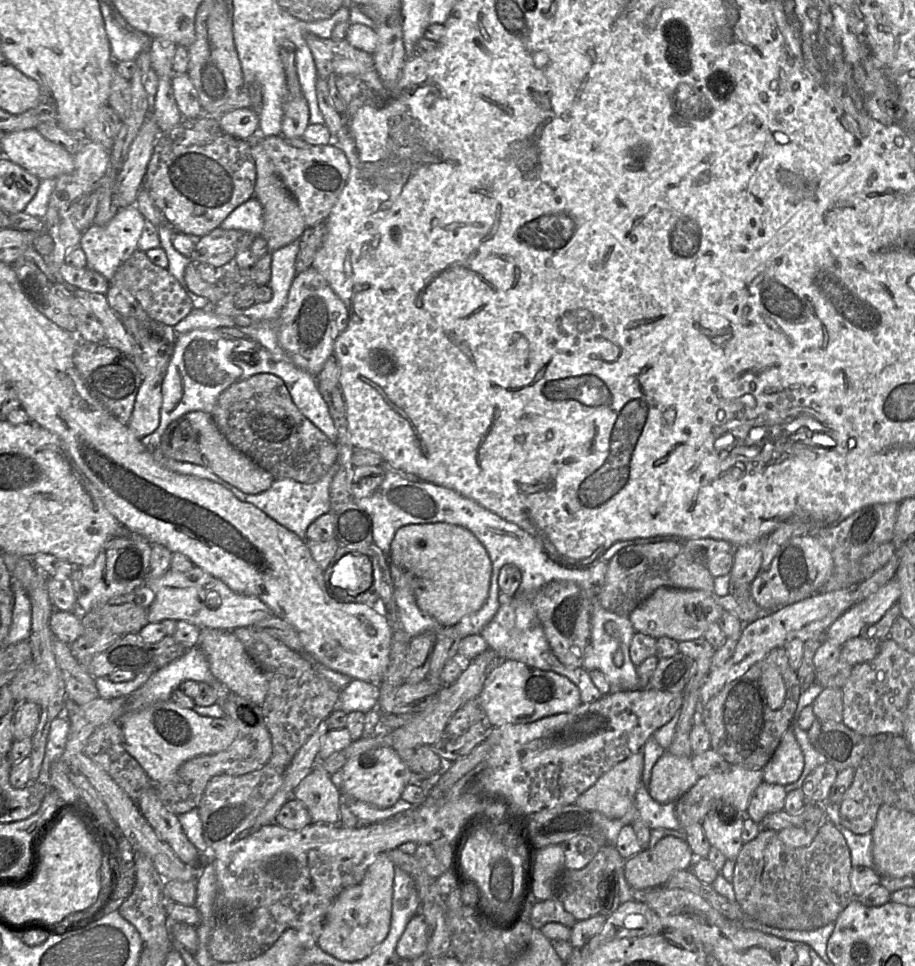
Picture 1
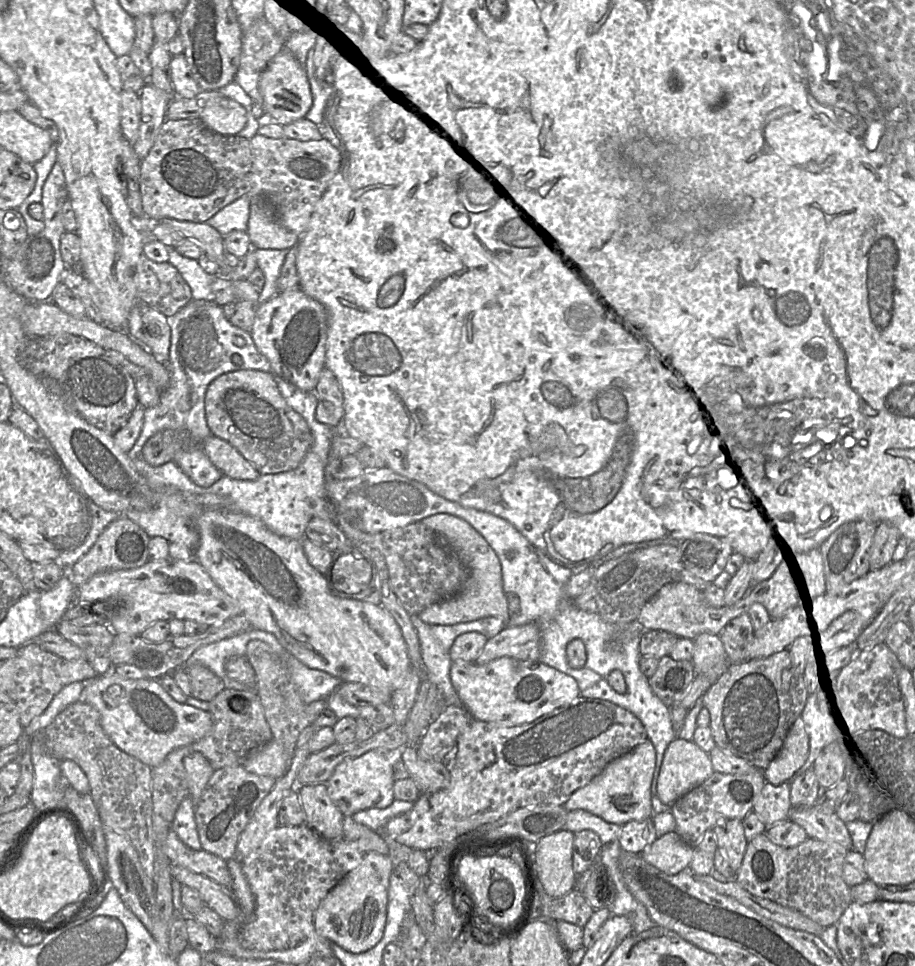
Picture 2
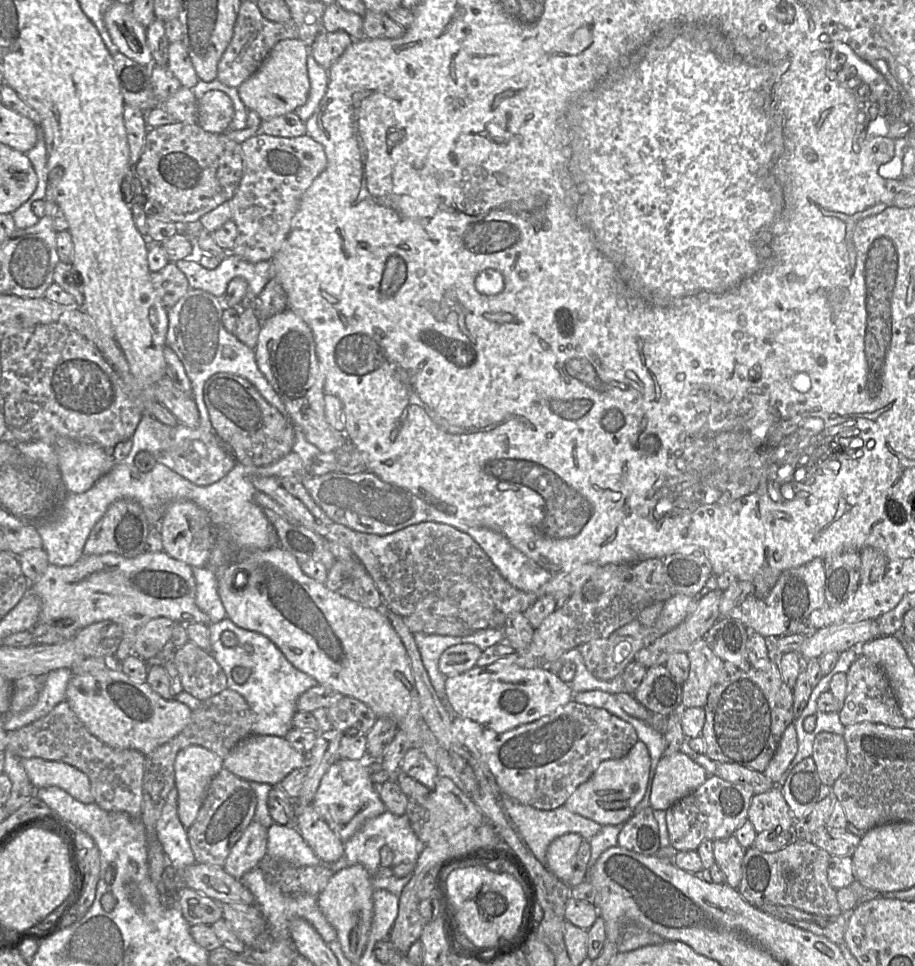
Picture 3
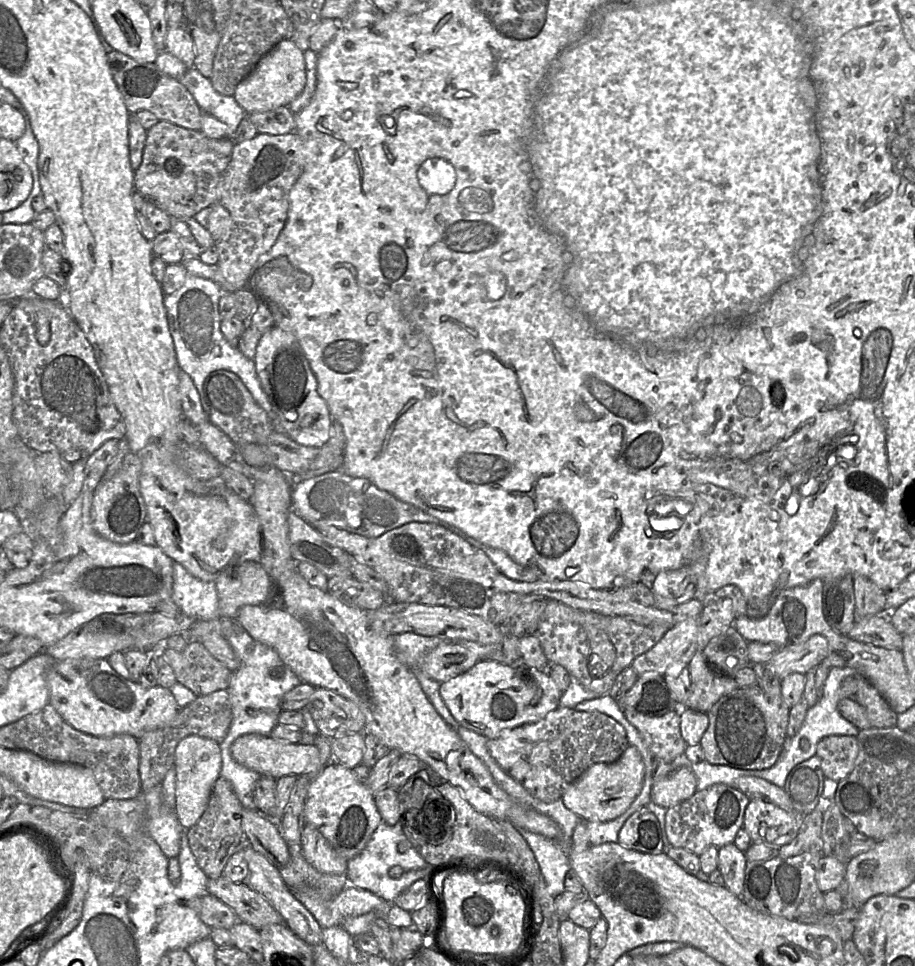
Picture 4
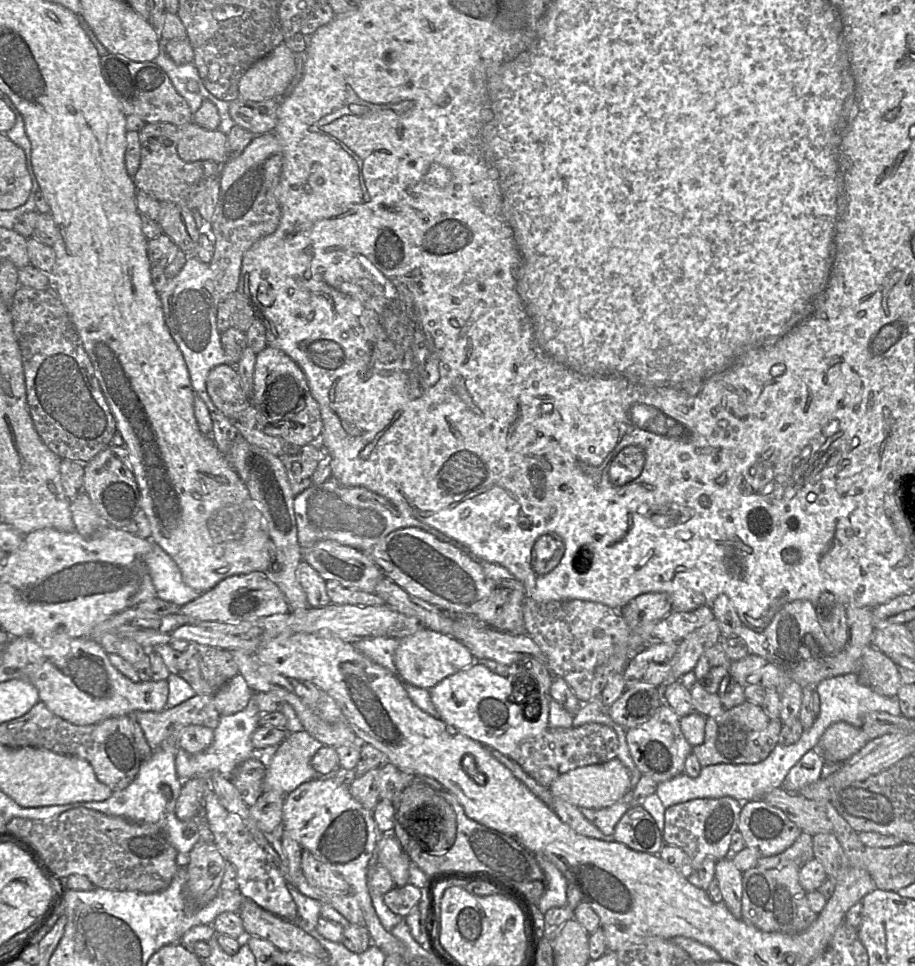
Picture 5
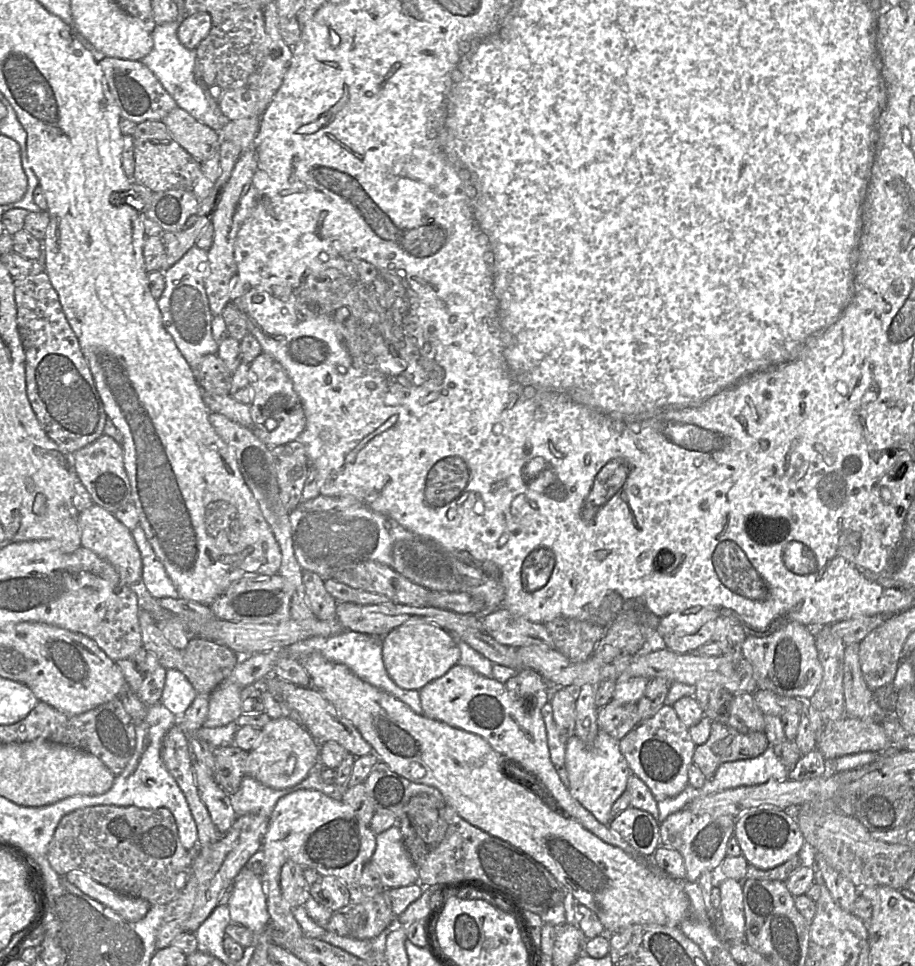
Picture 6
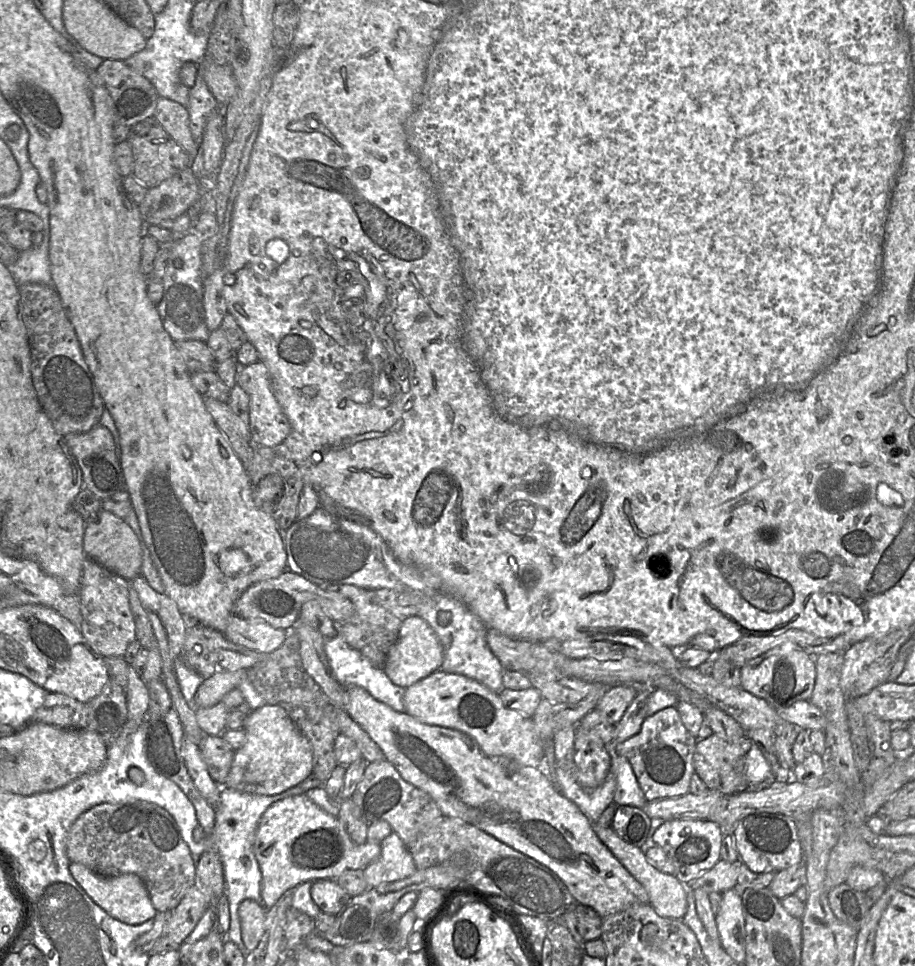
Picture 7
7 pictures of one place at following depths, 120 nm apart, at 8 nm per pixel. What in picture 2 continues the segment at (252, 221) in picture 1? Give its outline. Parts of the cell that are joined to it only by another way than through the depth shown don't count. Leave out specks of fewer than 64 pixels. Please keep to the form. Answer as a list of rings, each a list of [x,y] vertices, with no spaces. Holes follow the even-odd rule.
[[[246,196],[222,208],[206,224],[218,231],[223,237],[234,230],[247,231],[251,200]]]

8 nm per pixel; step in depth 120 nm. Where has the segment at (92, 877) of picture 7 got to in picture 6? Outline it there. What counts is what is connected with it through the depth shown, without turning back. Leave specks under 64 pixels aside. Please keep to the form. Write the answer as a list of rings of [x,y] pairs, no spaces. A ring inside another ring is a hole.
[[[70,871],[66,877],[81,892],[111,908],[127,921],[137,922],[141,920],[151,907],[149,902],[115,892],[80,871]]]

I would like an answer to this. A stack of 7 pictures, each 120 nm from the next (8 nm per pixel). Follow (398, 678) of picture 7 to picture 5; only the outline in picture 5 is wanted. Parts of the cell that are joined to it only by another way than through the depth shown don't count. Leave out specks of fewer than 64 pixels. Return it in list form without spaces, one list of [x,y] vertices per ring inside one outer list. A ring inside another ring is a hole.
[[[428,628],[401,638],[394,654],[394,662],[401,681],[428,690],[435,687],[444,678],[472,665],[475,661],[469,649],[459,641]]]

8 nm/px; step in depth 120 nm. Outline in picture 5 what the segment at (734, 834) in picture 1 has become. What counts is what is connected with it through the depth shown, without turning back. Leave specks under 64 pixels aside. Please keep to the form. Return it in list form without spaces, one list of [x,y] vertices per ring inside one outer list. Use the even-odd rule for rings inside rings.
[[[730,856],[715,864],[715,878],[718,880],[722,901],[736,918],[742,917],[742,874]]]

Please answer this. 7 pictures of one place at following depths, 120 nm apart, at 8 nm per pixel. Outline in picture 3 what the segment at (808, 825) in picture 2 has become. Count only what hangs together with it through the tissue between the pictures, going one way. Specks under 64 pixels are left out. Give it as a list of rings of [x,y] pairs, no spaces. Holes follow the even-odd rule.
[[[827,826],[818,828],[811,836],[811,843],[831,856],[852,857],[860,841],[861,837],[851,834],[846,829]]]

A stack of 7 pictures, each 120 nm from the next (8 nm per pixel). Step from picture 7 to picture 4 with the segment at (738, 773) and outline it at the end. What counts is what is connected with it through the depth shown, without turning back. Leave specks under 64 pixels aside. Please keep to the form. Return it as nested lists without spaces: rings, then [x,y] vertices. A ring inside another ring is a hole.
[[[758,685],[738,688],[723,696],[707,712],[708,728],[699,743],[705,760],[710,764],[743,770],[772,767],[778,760],[787,738],[790,709],[781,695],[770,696]]]

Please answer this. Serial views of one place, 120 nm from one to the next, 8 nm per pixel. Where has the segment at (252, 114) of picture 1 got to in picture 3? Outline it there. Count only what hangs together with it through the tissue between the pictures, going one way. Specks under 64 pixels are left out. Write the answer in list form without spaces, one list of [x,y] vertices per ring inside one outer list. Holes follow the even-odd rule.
[[[209,91],[198,100],[198,125],[207,132],[223,134],[234,117],[230,98],[221,91]]]

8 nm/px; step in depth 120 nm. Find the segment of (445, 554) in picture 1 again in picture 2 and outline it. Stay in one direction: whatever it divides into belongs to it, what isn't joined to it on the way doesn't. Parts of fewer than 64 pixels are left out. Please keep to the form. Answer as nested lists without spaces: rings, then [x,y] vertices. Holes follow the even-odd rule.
[[[446,513],[429,516],[422,519],[421,523],[444,538],[463,562],[467,577],[458,593],[426,607],[418,614],[419,618],[430,625],[453,625],[485,617],[497,617],[506,623],[509,612],[502,585],[501,565],[483,536],[465,520]]]

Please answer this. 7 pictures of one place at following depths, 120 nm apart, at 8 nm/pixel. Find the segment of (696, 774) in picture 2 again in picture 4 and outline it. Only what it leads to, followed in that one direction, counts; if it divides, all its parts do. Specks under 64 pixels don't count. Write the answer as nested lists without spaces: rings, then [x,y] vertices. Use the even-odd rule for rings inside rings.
[[[680,767],[653,783],[651,801],[668,809],[695,794],[696,784],[693,771],[688,767]]]

